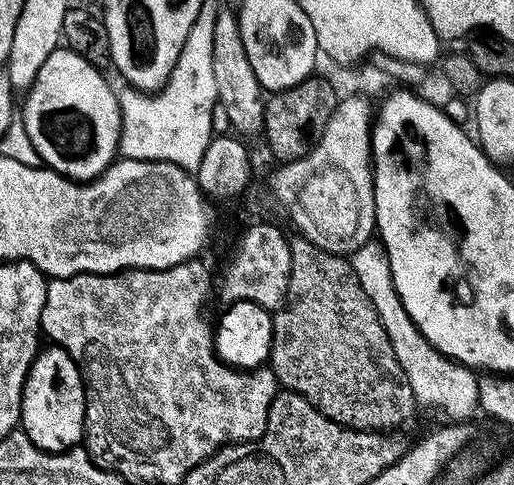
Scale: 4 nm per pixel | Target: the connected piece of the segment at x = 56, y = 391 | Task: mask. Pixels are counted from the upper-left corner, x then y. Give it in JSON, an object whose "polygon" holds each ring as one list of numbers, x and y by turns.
{"polygon":[[58,347,40,348,35,354,31,370,27,372,23,388,22,432,26,433,38,449,43,449,46,453,66,453,84,440,84,404,83,377,71,356]]}

